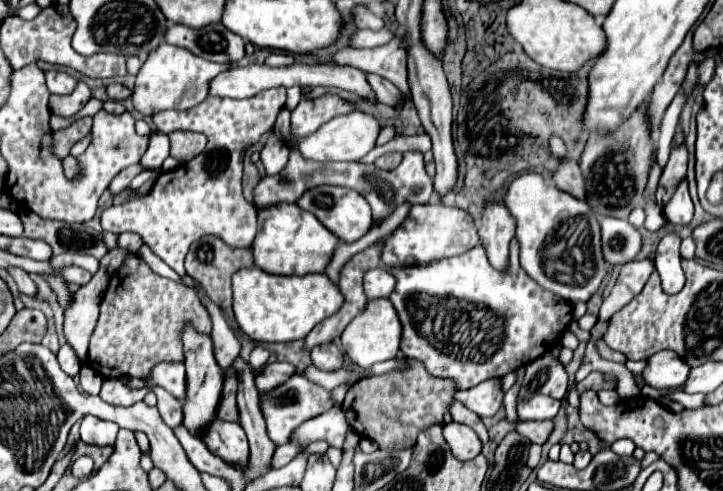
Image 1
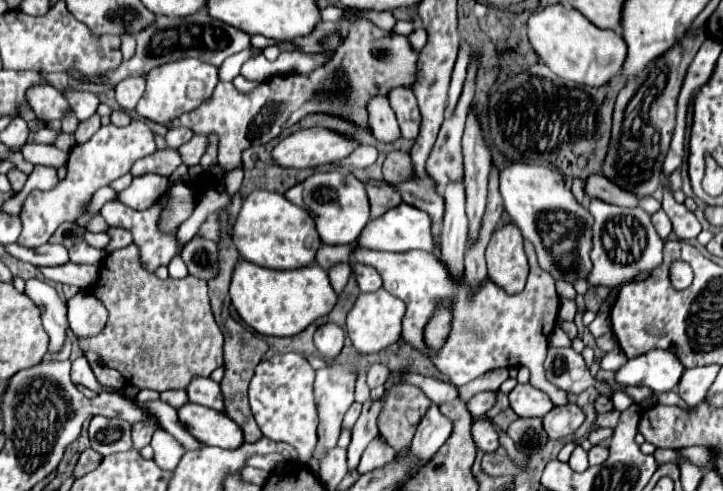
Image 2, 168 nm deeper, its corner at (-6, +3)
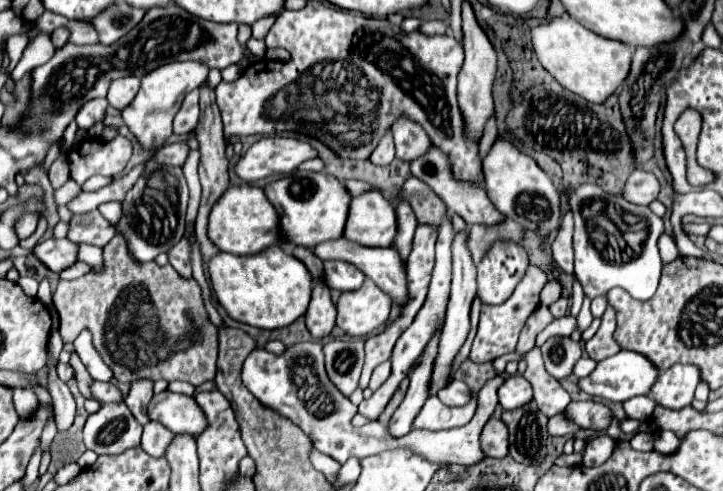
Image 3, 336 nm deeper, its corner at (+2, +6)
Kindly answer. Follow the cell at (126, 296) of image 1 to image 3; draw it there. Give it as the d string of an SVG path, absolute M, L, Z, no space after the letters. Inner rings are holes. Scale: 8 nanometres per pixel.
M120 234L114 236L104 246L104 270L88 272L78 280L58 280L58 288L52 296L52 304L60 316L60 334L64 342L74 342L82 328L88 328L94 336L94 348L114 372L118 382L132 382L144 376L152 376L152 380L184 380L194 386L200 386L216 376L216 360L218 360L218 328L210 322L202 290L194 278L182 278L176 270L166 264L158 266L156 262L134 262L126 250L124 238Z

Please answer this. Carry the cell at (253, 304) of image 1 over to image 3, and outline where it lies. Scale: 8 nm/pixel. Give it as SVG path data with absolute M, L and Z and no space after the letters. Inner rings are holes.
M280 246L258 252L256 256L218 252L208 260L208 276L218 302L232 320L266 330L284 328L300 318L312 294L312 278L306 266Z

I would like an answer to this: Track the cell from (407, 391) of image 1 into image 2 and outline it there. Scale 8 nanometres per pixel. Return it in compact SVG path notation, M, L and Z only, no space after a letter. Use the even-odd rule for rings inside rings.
M396 385L384 393L378 431L396 453L410 445L414 431L430 405L432 401L412 385Z

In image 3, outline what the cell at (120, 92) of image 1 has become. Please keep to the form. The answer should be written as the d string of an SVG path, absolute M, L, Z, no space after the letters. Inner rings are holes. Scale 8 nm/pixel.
M136 76L118 78L110 84L108 102L110 102L110 106L114 106L118 110L124 110L134 100L138 90L140 90L140 78L136 78Z

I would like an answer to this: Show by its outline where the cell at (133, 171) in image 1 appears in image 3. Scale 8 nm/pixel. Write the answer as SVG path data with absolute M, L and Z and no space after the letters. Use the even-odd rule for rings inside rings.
M174 142L174 144L166 144L164 148L160 148L160 152L156 152L156 160L160 160L160 164L170 164L170 166L182 166L188 158L188 144L186 142Z

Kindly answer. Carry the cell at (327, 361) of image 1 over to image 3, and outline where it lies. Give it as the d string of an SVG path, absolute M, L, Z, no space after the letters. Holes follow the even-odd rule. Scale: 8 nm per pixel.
M318 282L312 288L312 300L304 314L306 328L314 338L328 336L336 324L336 308L330 300L330 288L324 282Z

